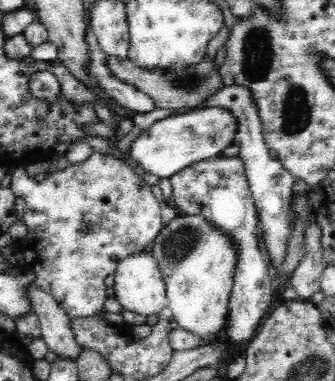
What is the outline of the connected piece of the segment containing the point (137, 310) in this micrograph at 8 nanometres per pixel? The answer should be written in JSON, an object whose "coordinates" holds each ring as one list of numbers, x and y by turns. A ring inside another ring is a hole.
{"coordinates":[[138,251,136,254,130,254,123,258,114,272,114,282,114,296,120,302,123,310,130,310,134,314,142,314,142,316,147,317,152,316,152,314,160,314,160,310,167,306,162,271,151,252]]}

